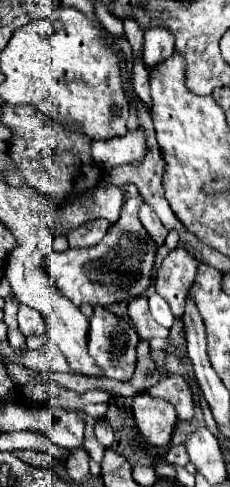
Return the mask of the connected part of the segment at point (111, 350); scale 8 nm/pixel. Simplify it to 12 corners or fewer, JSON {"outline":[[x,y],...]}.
{"outline":[[95,308],[89,354],[107,378],[129,380],[139,336],[127,320]]}

